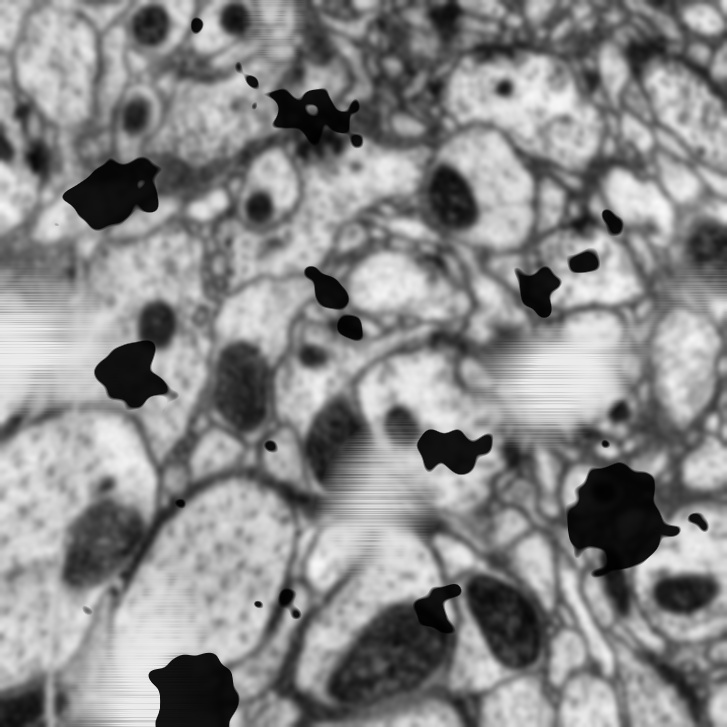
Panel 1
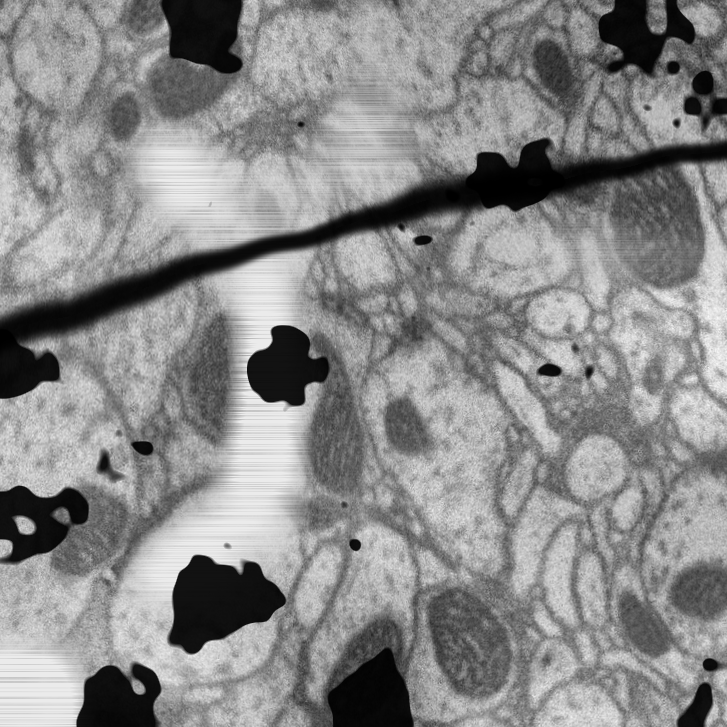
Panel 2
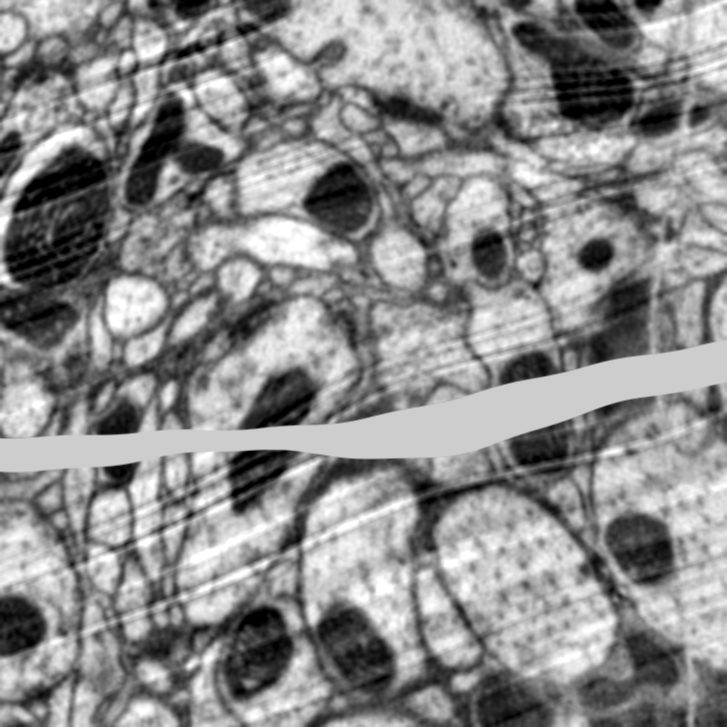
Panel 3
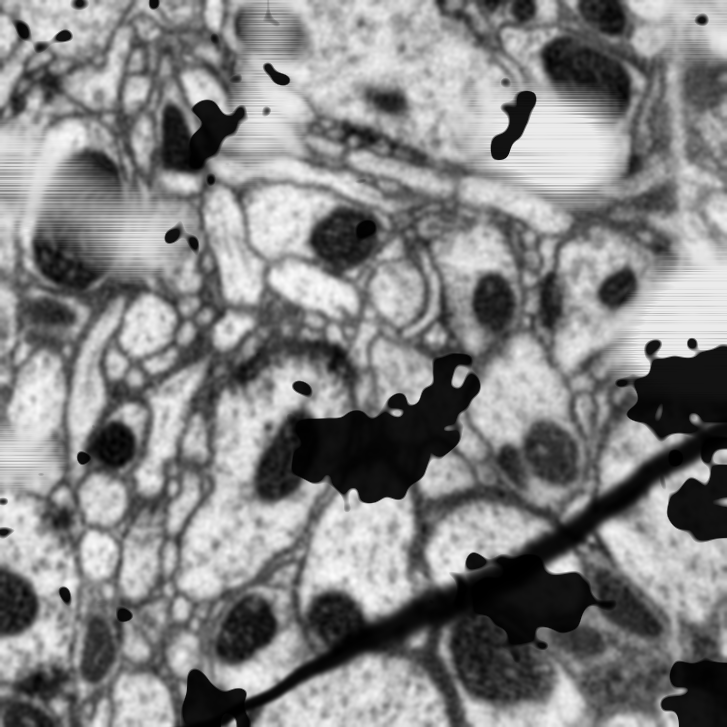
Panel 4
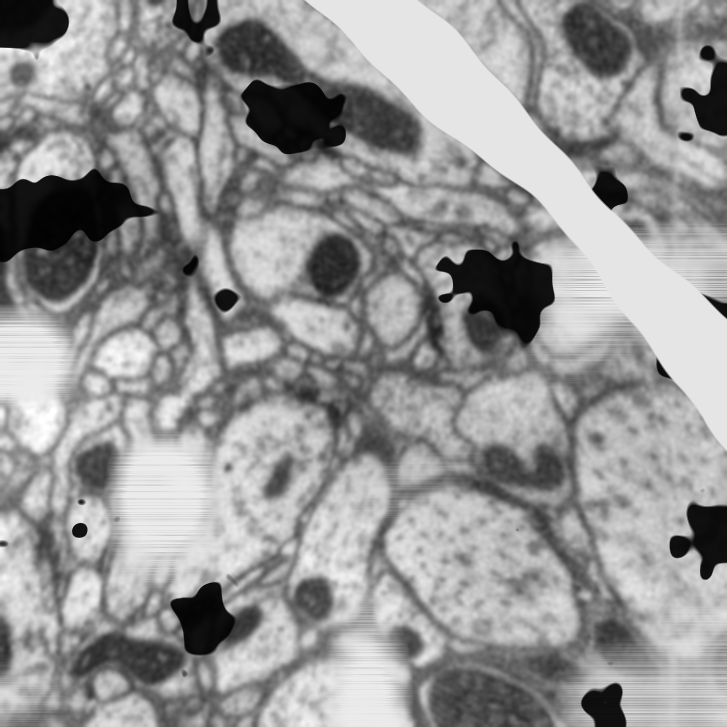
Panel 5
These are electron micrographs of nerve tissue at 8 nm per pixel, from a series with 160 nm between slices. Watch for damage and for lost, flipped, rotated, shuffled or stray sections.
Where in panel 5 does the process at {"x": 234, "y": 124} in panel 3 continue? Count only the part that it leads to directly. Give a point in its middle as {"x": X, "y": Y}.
{"x": 176, "y": 102}

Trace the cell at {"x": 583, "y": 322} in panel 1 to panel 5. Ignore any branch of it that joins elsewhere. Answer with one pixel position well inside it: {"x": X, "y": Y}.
{"x": 125, "y": 355}

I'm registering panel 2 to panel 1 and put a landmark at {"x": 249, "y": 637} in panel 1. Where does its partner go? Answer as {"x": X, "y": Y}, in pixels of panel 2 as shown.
{"x": 264, "y": 651}

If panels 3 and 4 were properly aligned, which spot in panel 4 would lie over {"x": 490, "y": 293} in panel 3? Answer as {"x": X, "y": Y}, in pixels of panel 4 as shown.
{"x": 481, "y": 331}

